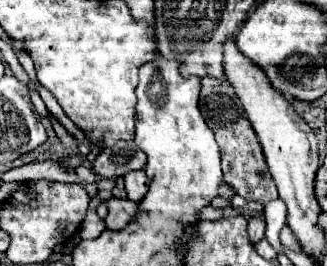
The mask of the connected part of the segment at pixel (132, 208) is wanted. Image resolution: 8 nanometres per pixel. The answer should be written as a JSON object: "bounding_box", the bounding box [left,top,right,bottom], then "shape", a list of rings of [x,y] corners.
{"bounding_box":[106,198,138,230],"shape":[[[110,198],[108,200],[108,216],[106,216],[106,228],[110,230],[122,230],[122,226],[130,224],[138,216],[138,204],[122,198]]]}

